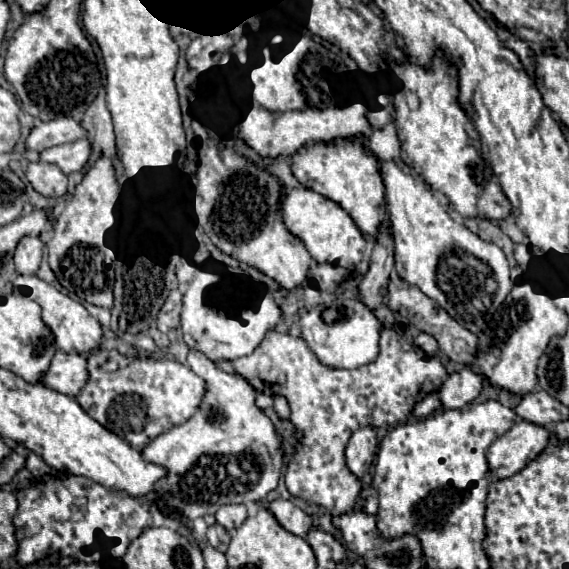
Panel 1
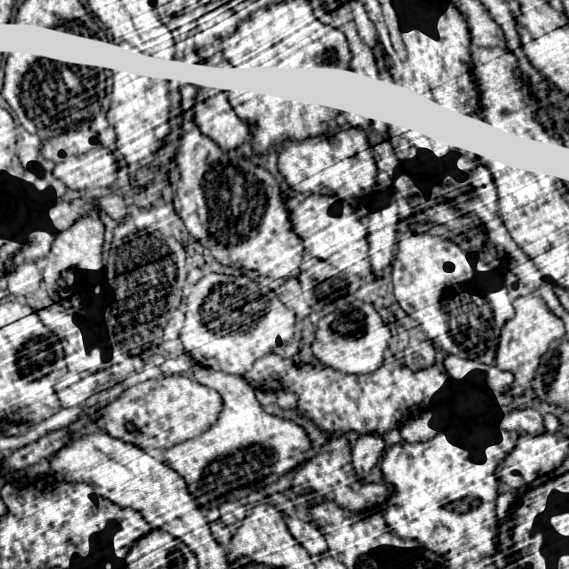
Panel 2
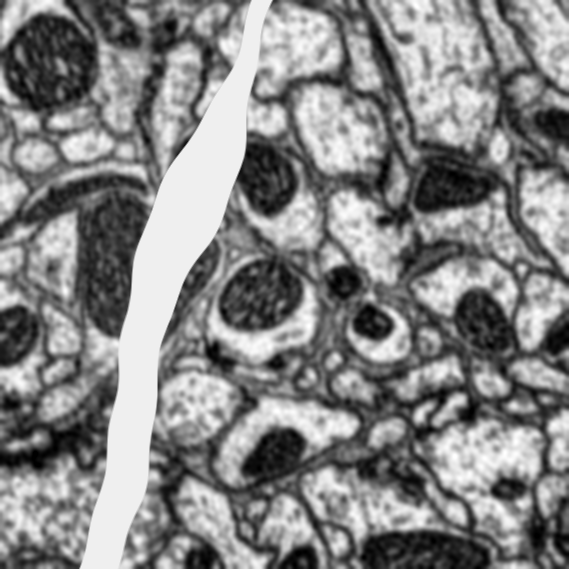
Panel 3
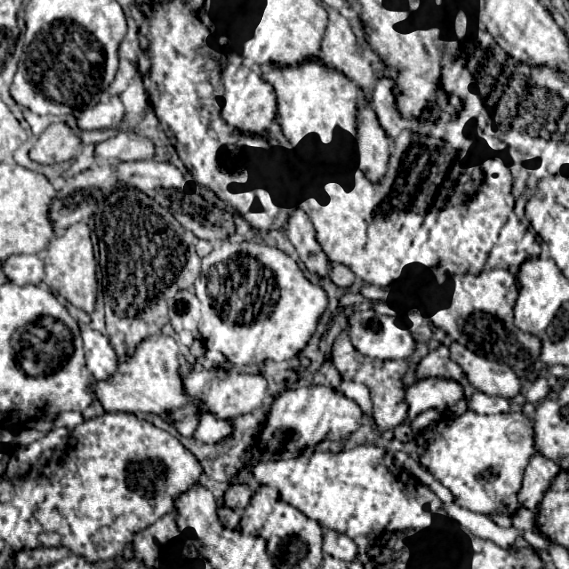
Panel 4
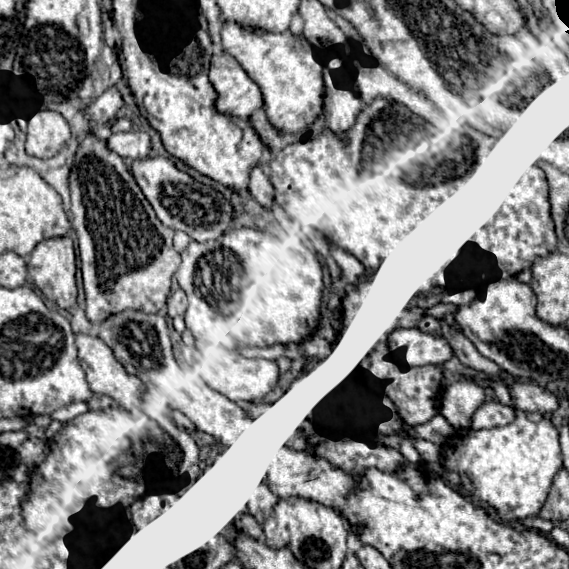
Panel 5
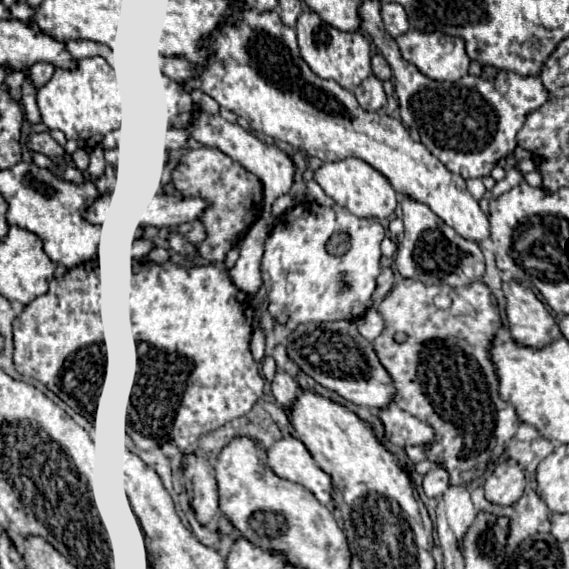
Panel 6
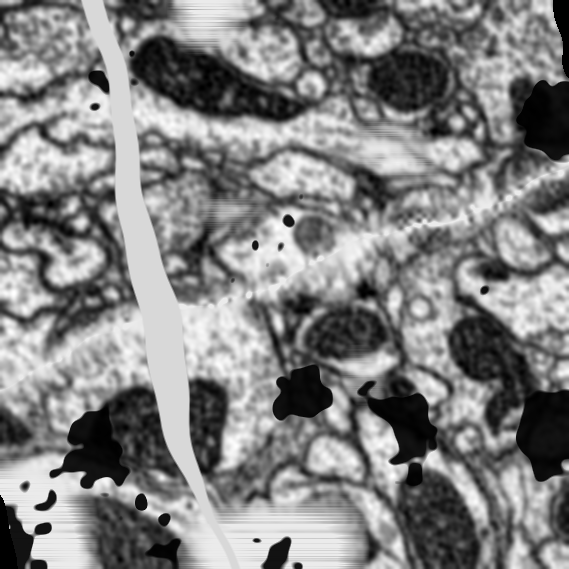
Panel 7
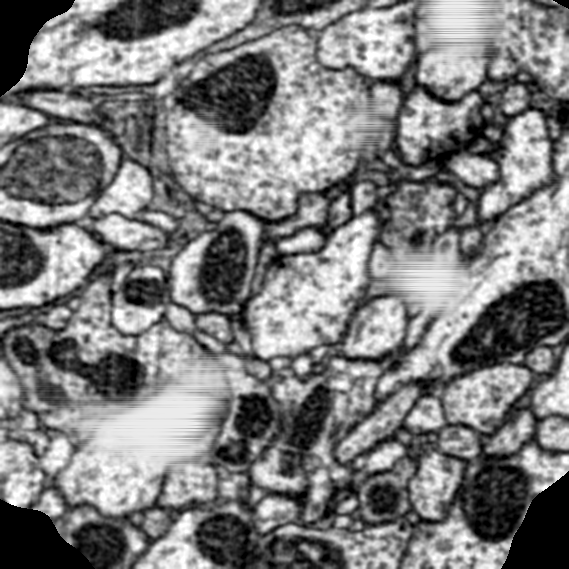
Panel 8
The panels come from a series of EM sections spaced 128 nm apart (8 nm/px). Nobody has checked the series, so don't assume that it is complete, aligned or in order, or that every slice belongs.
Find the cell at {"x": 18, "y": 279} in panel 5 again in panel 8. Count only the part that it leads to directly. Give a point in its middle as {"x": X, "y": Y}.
{"x": 156, "y": 522}

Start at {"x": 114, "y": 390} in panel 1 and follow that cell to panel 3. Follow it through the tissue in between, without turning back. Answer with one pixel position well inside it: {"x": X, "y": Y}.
{"x": 190, "y": 408}

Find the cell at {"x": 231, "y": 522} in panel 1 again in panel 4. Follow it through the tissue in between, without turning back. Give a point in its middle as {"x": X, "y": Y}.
{"x": 237, "y": 498}

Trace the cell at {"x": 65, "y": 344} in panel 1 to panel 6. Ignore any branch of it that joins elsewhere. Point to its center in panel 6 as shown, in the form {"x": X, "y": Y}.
{"x": 258, "y": 70}

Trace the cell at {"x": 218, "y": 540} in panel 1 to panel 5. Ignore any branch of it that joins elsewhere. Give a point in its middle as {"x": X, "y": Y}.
{"x": 250, "y": 526}

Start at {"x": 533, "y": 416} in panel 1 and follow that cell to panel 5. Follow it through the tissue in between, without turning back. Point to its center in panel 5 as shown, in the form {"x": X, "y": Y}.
{"x": 492, "y": 415}

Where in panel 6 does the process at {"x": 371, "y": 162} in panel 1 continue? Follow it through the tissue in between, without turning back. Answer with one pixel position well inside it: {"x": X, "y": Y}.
{"x": 311, "y": 537}

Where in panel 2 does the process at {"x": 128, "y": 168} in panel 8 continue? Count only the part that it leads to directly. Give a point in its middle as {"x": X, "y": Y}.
{"x": 213, "y": 115}

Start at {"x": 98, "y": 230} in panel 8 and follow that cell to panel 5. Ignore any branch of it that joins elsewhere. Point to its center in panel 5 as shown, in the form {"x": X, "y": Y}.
{"x": 261, "y": 189}

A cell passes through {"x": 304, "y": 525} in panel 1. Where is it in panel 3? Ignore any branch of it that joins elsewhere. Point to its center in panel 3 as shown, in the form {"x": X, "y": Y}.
{"x": 338, "y": 543}

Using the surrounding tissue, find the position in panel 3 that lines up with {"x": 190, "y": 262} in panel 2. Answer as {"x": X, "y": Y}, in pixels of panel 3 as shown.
{"x": 226, "y": 250}

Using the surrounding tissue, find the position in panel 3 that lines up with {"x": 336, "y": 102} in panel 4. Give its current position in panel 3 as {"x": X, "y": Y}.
{"x": 354, "y": 107}

